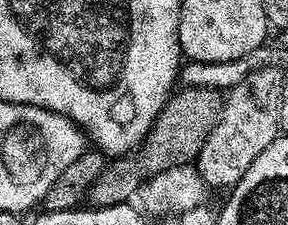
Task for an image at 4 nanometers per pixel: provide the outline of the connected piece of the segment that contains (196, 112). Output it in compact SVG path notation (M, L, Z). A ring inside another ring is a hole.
M184 86L179 90L168 98L150 133L143 138L138 148L122 157L112 158L108 162L111 164L100 175L98 172L94 176L89 192L92 208L131 203L147 179L174 166L194 164L198 160L205 137L209 137L209 133L213 133L213 125L219 123L224 96L213 88Z

